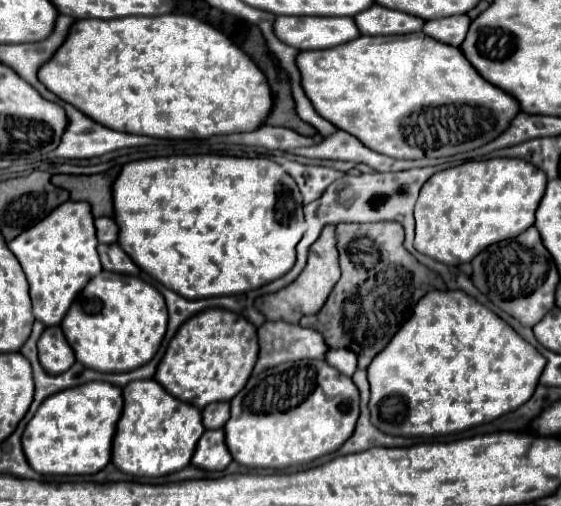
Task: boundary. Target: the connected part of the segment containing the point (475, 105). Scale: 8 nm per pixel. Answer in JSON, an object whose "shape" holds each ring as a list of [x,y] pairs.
{"shape":[[[425,33],[357,37],[335,49],[301,51],[297,61],[303,89],[317,113],[327,117],[337,129],[355,135],[369,149],[387,153],[395,159],[451,157],[483,147],[499,137],[521,111],[519,101],[485,81],[459,47],[435,41]]]}

